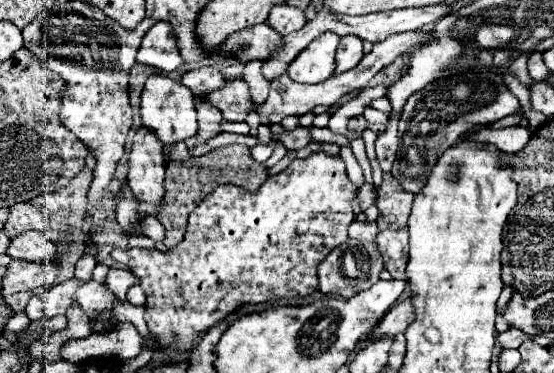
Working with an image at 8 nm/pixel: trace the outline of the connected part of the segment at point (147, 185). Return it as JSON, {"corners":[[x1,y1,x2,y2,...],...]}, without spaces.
{"corners":[[143,125,135,131,133,147,129,153,129,187,139,201,139,213,141,219,147,215,155,215,159,209,159,201,163,199,163,177,165,177,165,155,163,155,163,143,151,129,143,129]]}

